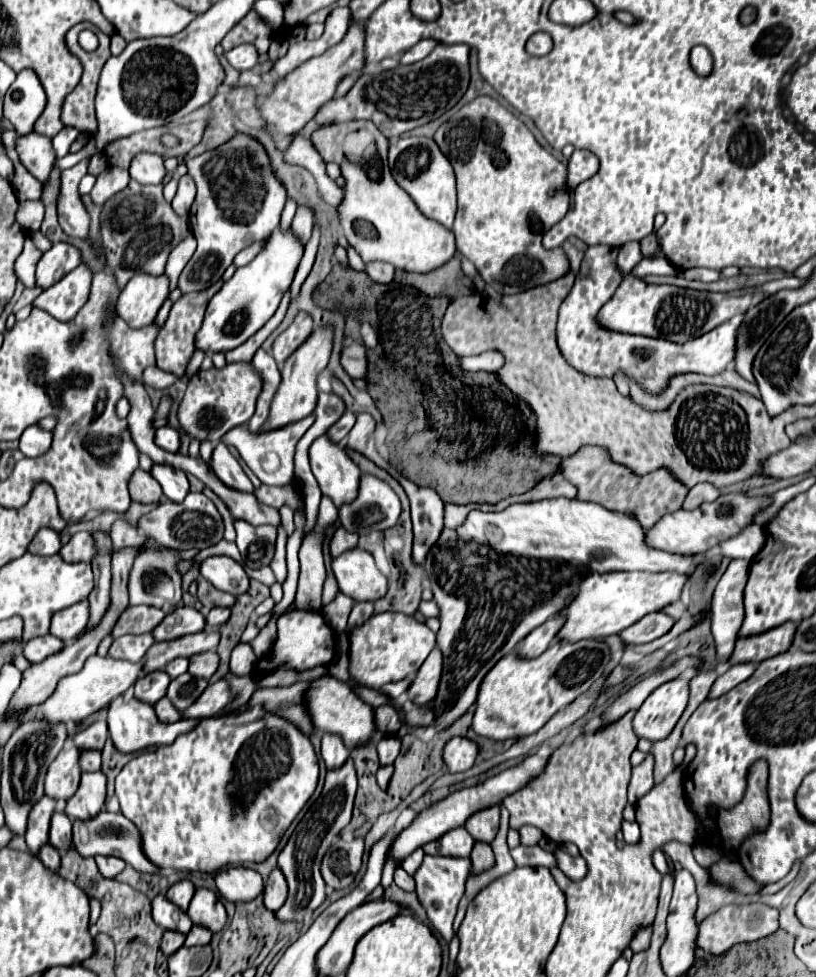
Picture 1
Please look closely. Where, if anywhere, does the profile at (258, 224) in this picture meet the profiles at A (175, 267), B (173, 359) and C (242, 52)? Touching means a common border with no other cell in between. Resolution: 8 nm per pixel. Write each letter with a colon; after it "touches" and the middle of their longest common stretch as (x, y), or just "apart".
A: touches (188, 259)
B: touches (201, 290)
C: apart

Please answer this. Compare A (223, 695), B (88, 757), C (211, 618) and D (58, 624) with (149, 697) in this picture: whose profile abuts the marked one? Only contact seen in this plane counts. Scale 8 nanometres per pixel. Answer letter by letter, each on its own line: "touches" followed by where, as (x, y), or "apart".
A: apart
B: apart
C: apart
D: apart

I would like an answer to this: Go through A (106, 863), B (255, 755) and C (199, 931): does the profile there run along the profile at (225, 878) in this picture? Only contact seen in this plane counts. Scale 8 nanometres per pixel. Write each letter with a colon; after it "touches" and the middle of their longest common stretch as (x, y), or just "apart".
A: apart
B: touches (227, 867)
C: apart

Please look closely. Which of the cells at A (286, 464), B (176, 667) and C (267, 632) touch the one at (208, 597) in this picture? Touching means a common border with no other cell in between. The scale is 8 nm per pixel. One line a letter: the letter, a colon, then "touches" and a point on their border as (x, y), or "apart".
A: apart
B: apart
C: apart

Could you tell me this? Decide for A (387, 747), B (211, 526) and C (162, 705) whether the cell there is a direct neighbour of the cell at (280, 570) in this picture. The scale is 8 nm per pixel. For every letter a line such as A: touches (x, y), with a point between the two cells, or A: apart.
A: apart
B: apart
C: apart

